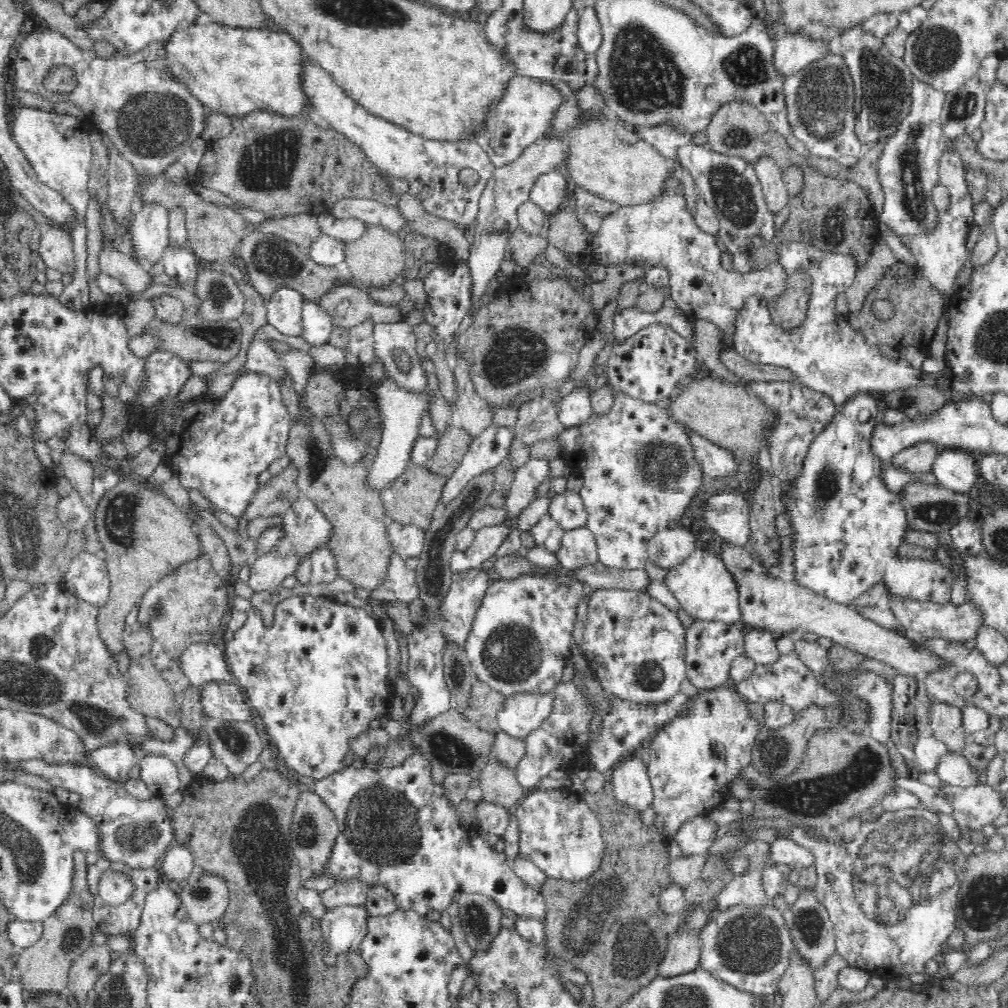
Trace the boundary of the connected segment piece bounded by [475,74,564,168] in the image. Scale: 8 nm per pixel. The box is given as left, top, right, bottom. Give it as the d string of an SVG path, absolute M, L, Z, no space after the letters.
M517 74L510 78L508 92L502 96L500 104L492 108L486 120L486 128L478 132L475 142L488 153L495 168L502 168L510 161L516 160L522 149L543 137L551 129L552 120L564 104L564 94L556 88L550 79Z

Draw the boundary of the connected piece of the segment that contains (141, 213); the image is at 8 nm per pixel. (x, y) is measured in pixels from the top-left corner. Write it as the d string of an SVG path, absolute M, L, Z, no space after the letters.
M158 202L139 205L133 220L133 234L133 246L136 249L137 262L143 260L143 263L147 267L156 264L156 262L160 262L161 254L165 251L166 246L170 244L169 209Z

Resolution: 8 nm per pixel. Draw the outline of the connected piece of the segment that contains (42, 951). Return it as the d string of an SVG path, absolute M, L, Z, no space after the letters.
M75 850L74 854L74 886L70 892L70 898L66 904L58 908L50 919L43 922L44 932L42 938L37 943L28 948L17 950L16 972L18 972L17 983L23 996L23 1002L38 1002L42 996L56 996L56 994L66 993L66 983L70 968L82 952L92 946L92 934L95 932L93 922L93 894L90 892L86 874L88 865L86 862L86 852Z

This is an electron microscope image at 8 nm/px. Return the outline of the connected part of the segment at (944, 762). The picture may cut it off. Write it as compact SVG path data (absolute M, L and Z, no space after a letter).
M944 752L937 762L935 773L944 786L967 788L980 785L979 774L960 752Z

